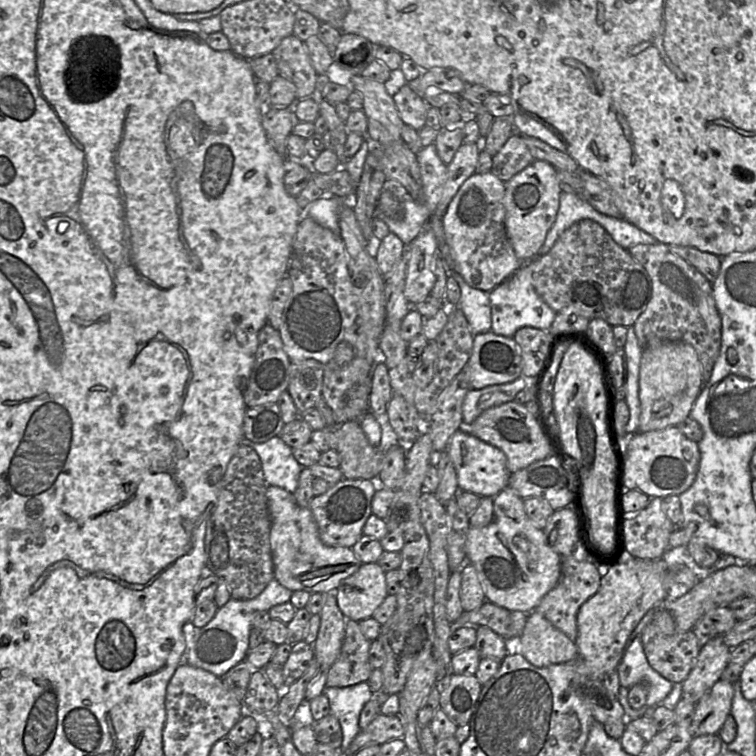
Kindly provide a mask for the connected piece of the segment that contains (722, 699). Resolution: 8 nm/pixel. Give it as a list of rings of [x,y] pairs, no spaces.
[[[719,679],[695,705],[689,727],[693,737],[718,734],[730,714],[734,697],[734,683]]]

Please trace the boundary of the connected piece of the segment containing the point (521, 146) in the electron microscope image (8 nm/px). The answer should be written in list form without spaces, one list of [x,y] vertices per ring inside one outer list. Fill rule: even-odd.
[[[514,132],[492,160],[491,172],[503,182],[507,182],[535,159],[525,142],[525,136]]]

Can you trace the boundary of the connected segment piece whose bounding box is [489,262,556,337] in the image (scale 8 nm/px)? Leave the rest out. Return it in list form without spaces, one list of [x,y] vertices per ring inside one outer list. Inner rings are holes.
[[[525,262],[509,278],[489,292],[491,304],[491,330],[505,337],[513,337],[522,327],[533,327],[548,331],[556,317],[556,312],[536,293],[530,272],[530,262]]]

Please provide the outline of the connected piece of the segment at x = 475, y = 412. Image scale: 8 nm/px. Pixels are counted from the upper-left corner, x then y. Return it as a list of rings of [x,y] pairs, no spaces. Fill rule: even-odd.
[[[520,376],[506,384],[486,386],[481,389],[470,389],[462,405],[463,425],[471,424],[485,410],[514,401],[515,396],[529,386],[529,380]]]

